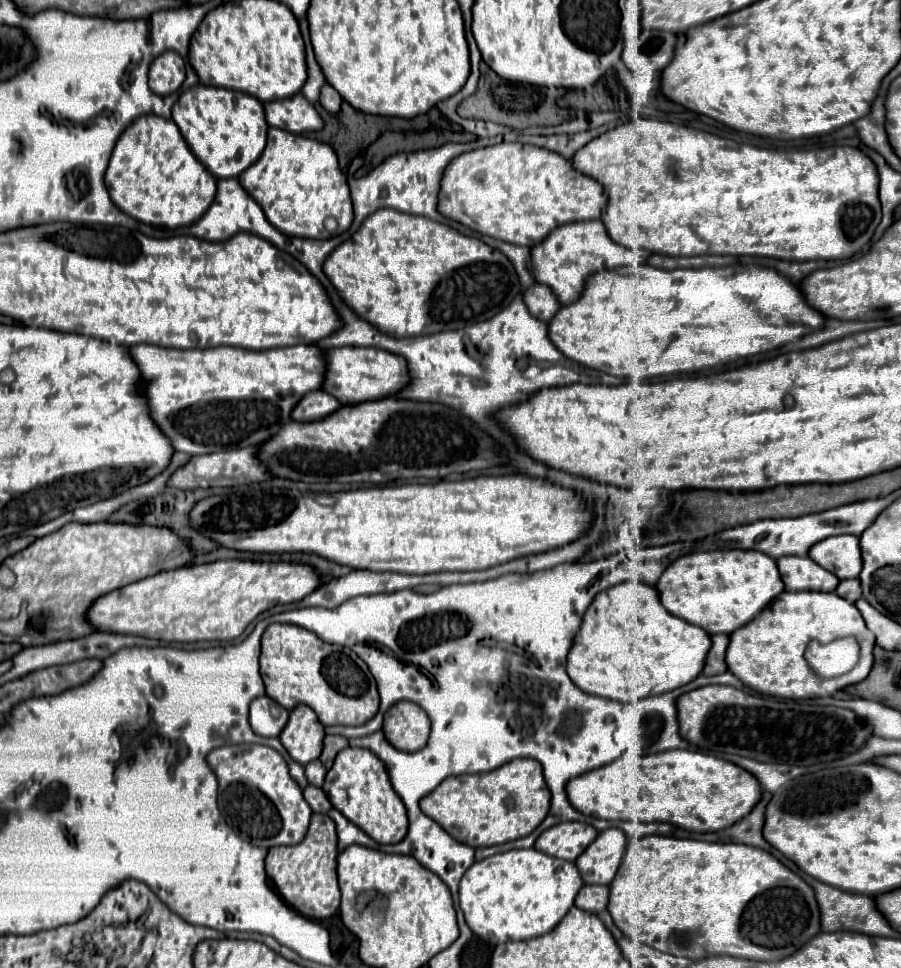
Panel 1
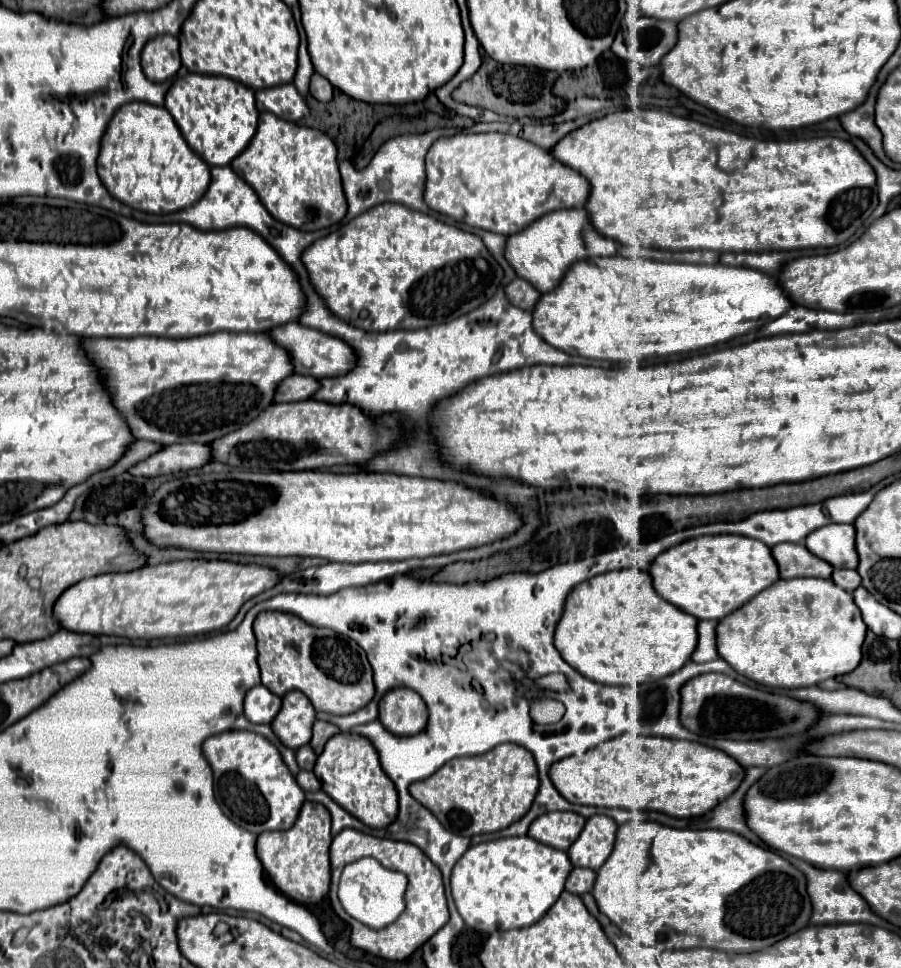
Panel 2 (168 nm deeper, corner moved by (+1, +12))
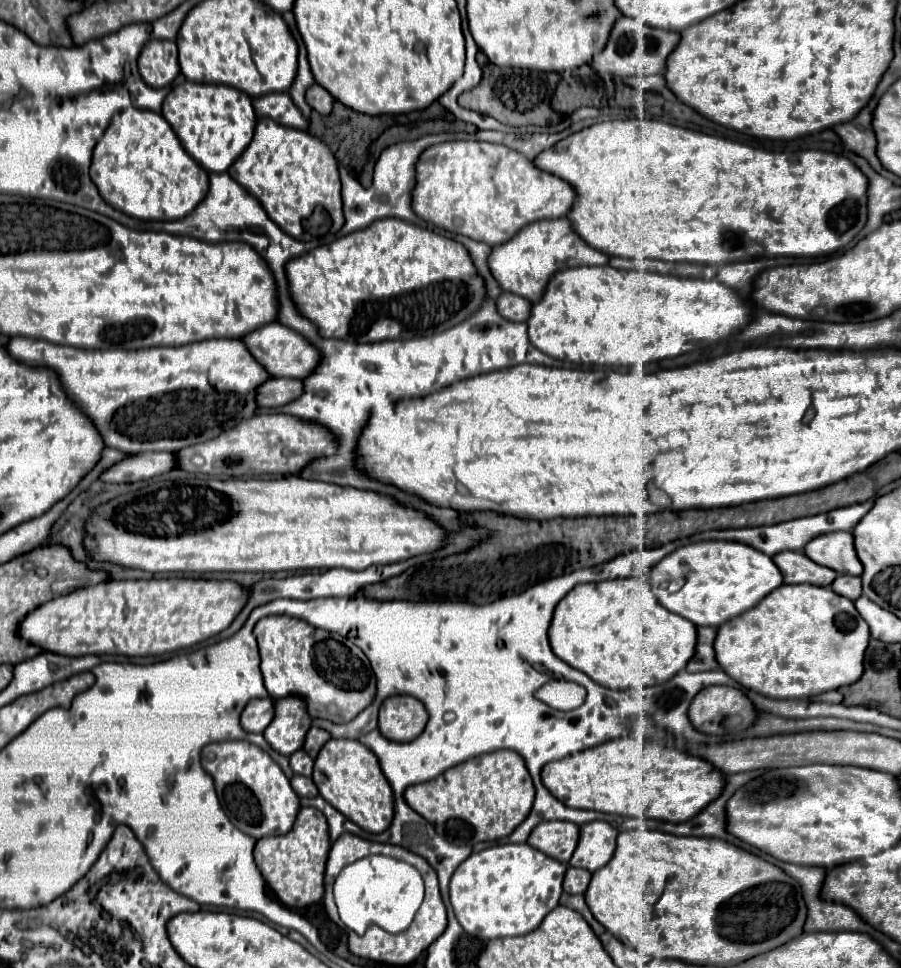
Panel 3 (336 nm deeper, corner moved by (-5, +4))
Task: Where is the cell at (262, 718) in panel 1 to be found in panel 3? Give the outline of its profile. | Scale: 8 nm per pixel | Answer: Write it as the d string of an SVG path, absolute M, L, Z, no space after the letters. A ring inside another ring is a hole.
M270 697L266 699L254 699L250 701L240 717L242 729L250 733L264 733L264 729L274 719L274 701Z

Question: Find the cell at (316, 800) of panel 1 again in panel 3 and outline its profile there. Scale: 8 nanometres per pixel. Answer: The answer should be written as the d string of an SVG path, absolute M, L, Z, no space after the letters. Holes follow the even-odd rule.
M294 775L290 783L292 783L294 791L296 791L300 797L316 797L316 795L318 795L318 787L314 785L312 779L306 779L306 777L300 777L300 775Z

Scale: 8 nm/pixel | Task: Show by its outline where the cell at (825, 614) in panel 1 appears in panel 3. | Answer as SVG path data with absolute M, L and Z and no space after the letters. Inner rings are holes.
M782 584L750 611L718 627L716 661L742 687L772 699L802 699L852 685L862 675L868 627L854 603L830 587Z

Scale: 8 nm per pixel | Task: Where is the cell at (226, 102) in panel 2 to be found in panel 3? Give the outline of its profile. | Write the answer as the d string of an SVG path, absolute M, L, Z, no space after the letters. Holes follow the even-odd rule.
M192 81L176 85L164 99L162 115L172 125L190 157L202 169L212 173L226 171L230 163L242 155L246 145L250 145L256 127L252 99L228 85L206 85Z

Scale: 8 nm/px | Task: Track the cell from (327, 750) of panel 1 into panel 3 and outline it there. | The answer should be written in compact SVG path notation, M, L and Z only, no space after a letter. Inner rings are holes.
M312 727L312 729L308 731L308 735L306 735L304 751L306 751L312 759L316 759L318 751L326 745L326 741L328 741L330 737L332 737L332 735L330 735L328 731L324 731L324 729L320 729L320 727Z

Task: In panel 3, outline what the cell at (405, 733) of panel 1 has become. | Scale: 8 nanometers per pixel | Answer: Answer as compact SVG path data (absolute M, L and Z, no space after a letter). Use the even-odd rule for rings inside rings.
M410 695L388 697L380 707L378 729L386 739L412 741L428 723L428 711L424 705Z

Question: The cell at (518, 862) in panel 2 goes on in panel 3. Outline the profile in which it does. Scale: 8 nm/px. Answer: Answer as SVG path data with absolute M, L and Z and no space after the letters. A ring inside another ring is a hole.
M528 843L494 845L472 853L454 871L450 881L450 903L464 931L478 939L514 937L534 931L542 919L560 903L568 865L544 855Z

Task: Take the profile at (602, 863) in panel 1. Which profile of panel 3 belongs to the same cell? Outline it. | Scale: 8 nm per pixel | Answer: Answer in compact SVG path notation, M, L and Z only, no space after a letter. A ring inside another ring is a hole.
M594 821L580 827L580 841L570 859L570 867L586 869L590 873L604 867L616 851L618 831L606 821Z

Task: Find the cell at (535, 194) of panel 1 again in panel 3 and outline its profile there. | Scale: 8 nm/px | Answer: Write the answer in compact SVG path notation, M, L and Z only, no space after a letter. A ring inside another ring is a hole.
M448 141L432 145L420 155L416 163L416 187L412 191L412 205L416 215L424 221L494 247L510 241L522 227L534 221L564 217L570 211L574 197L576 191L572 185L552 173L538 169L532 159L506 145L482 141Z

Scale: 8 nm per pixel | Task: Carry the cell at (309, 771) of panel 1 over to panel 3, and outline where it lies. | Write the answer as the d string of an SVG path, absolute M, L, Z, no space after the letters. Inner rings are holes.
M296 751L294 755L290 755L290 767L294 773L304 775L304 777L312 777L312 769L314 769L314 761L310 755L306 755L306 751Z

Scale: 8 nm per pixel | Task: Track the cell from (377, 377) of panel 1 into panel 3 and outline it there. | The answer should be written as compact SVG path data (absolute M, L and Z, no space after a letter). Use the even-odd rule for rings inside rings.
M268 323L266 327L260 327L260 331L252 331L250 335L246 335L242 341L272 377L290 377L290 379L302 381L322 361L322 353L318 353L318 349L312 343L306 343L302 335L298 335L296 331L290 331L288 327L282 327L280 323Z

